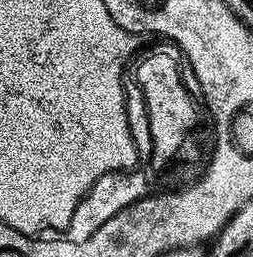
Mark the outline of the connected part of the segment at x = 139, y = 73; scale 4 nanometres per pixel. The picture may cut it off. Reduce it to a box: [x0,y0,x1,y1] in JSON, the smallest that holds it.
[131,41,215,176]

